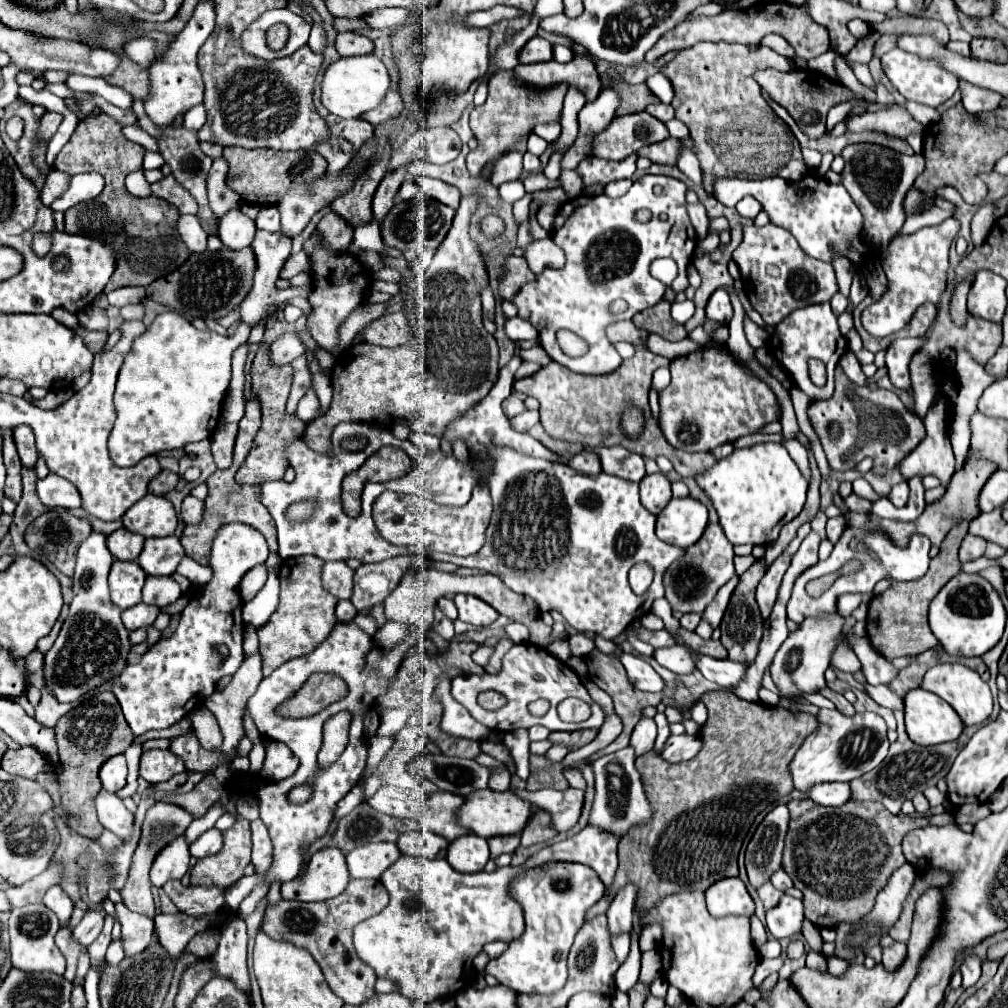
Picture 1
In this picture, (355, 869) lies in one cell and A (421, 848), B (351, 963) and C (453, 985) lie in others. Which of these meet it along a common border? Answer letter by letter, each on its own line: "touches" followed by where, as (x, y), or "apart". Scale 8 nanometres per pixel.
A: touches (399, 849)
B: touches (365, 878)
C: touches (389, 865)

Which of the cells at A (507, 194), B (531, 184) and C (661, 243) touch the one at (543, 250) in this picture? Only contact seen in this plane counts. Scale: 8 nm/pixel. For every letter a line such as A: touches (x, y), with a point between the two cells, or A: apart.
A: apart
B: apart
C: touches (564, 257)

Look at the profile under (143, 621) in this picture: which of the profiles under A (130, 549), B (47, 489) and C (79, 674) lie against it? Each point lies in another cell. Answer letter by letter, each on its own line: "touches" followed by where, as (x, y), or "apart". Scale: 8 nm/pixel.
A: apart
B: apart
C: touches (123, 623)

